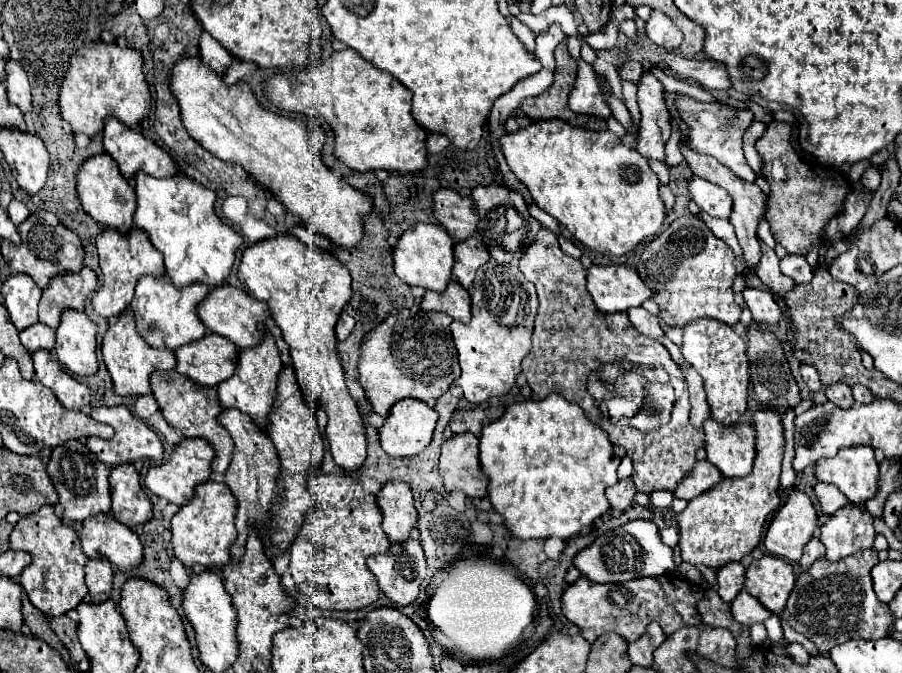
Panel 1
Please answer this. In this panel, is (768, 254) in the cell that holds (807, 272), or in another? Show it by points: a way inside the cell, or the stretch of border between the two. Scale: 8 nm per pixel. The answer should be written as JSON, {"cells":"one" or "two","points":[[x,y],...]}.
{"cells":"two","points":[[780,260],[780,270],[783,272],[783,275],[786,275],[788,278],[791,278],[792,282],[795,282],[796,284]]}

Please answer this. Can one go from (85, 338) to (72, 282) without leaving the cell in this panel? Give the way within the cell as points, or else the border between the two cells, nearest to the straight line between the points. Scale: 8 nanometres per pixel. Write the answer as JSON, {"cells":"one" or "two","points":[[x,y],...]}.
{"cells":"two","points":[[56,330],[59,326],[61,315],[65,311],[75,310],[83,312]]}

